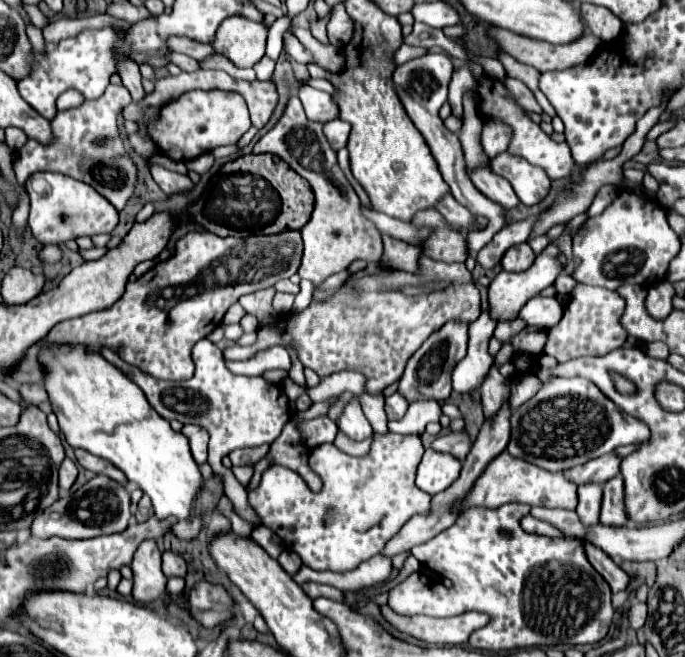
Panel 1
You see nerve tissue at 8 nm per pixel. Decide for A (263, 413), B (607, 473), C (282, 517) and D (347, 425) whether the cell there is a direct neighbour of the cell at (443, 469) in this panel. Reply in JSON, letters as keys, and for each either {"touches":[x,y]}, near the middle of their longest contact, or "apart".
{"A":"apart","B":"apart","C":{"touches":[415,476]},"D":"apart"}

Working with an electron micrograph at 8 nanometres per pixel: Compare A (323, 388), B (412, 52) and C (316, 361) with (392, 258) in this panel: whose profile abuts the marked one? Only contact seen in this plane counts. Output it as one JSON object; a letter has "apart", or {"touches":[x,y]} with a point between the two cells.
{"A":"apart","B":"apart","C":{"touches":[406,270]}}

